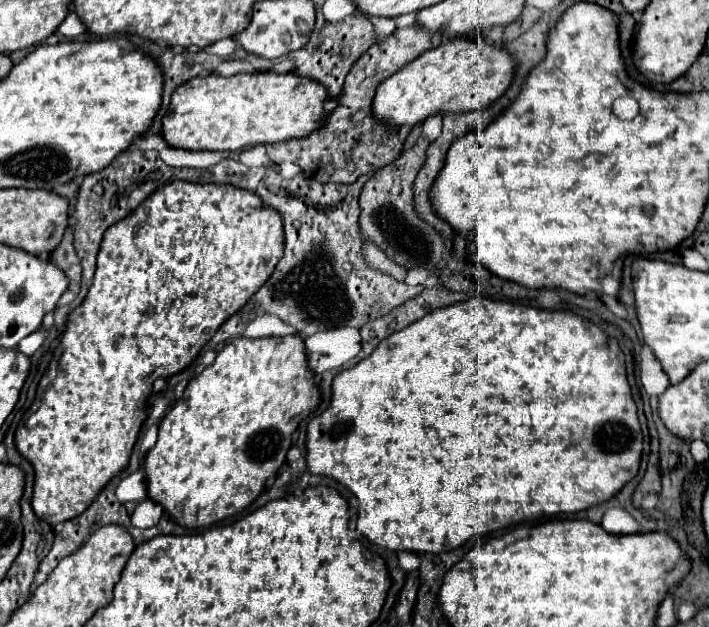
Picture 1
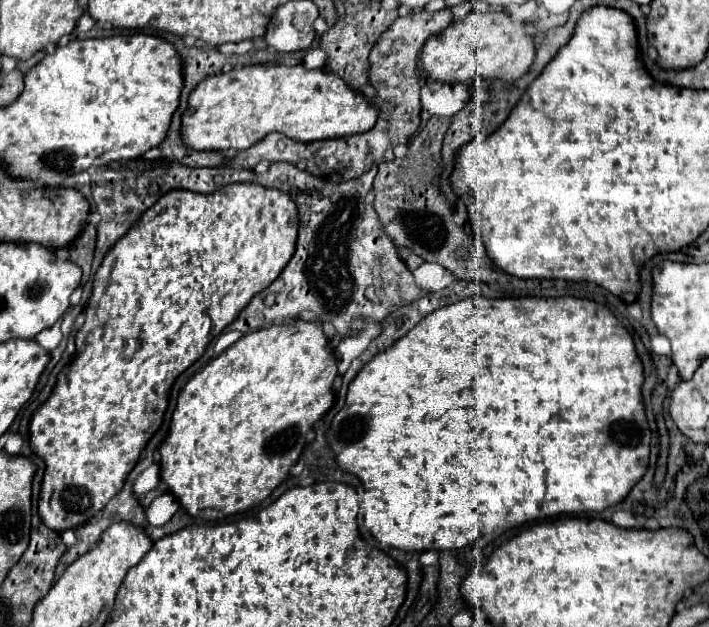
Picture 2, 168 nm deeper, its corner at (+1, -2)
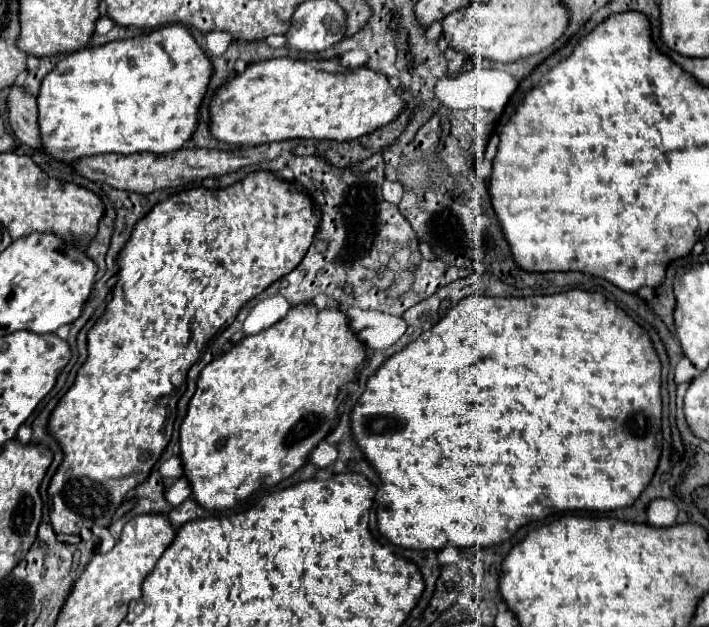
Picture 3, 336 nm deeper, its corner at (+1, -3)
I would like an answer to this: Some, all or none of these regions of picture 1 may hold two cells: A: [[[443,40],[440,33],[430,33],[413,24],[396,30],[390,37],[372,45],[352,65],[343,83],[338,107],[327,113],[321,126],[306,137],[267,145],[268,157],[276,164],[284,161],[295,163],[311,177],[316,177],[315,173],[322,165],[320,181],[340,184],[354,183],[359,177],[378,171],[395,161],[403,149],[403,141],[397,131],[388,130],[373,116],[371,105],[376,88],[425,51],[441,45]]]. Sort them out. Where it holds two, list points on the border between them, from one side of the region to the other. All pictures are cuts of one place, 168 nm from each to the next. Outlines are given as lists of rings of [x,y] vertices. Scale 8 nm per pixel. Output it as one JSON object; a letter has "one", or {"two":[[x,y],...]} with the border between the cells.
{"A":"one"}

